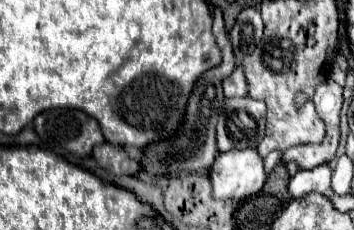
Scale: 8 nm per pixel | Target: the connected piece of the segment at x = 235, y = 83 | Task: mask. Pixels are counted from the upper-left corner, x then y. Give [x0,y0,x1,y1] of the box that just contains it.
[223,66,247,98]

